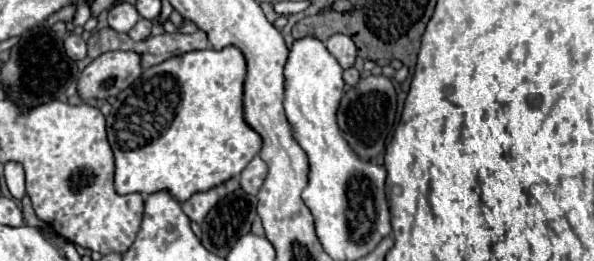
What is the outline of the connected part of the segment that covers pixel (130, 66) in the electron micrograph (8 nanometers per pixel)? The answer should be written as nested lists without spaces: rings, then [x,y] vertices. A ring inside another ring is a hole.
[[[110,51],[96,57],[78,79],[82,99],[108,99],[130,87],[142,73],[142,59],[136,51]]]

